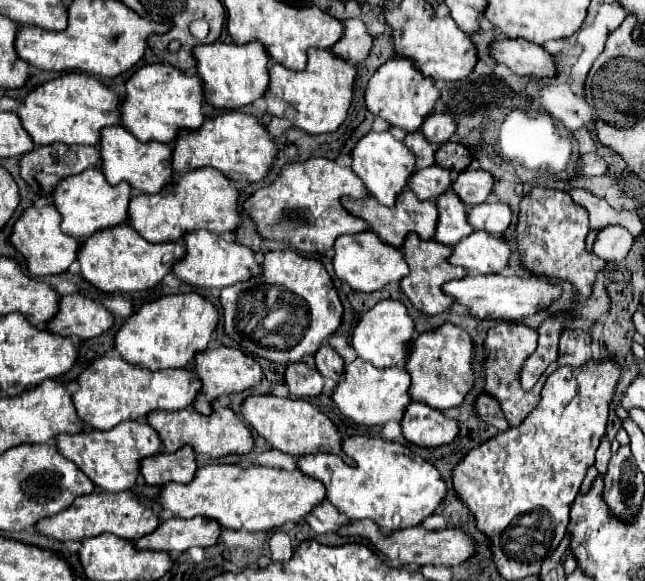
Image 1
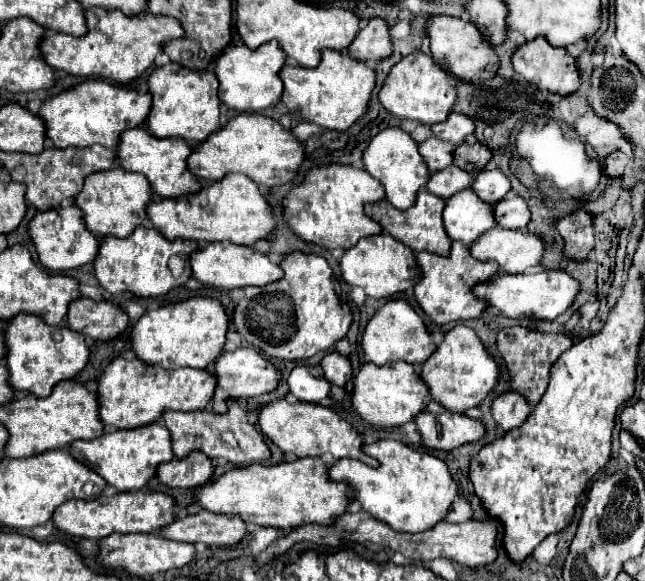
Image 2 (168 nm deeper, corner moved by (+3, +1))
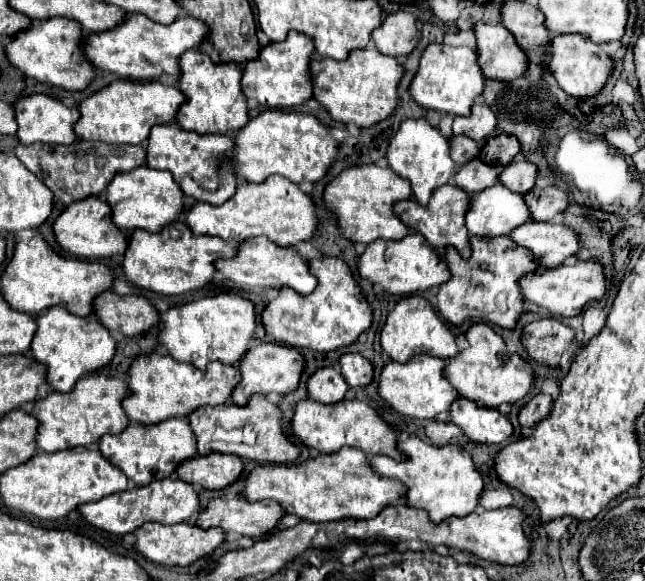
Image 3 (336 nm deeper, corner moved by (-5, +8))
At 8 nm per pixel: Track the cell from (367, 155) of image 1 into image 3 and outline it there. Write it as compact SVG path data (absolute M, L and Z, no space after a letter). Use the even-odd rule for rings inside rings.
M406 119L400 125L398 133L390 139L390 145L386 149L386 159L392 171L410 181L412 199L418 201L420 205L428 205L432 191L448 183L456 173L456 165L452 163L448 153L448 139L442 137L440 131L432 127L426 119Z

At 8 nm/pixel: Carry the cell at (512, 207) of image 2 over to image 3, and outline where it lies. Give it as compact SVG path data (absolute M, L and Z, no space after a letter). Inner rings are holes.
M534 187L524 193L524 203L532 213L532 221L552 221L568 207L568 195L558 187Z

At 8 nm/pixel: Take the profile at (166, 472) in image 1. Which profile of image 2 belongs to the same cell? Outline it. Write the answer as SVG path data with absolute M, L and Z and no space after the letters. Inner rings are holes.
M192 452L186 458L174 458L158 466L158 480L170 488L200 488L214 474L214 462L202 454Z

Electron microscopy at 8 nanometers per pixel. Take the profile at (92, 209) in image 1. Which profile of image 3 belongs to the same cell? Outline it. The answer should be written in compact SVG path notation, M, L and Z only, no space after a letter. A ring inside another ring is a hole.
M148 167L132 169L132 173L116 173L112 185L106 189L106 201L112 209L112 221L118 229L146 229L150 233L160 231L172 223L182 211L182 191L172 179L170 171L156 171Z

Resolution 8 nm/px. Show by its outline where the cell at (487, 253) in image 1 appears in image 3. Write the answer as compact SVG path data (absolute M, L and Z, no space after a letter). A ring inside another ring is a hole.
M528 221L528 225L514 229L510 237L516 241L516 245L532 251L534 261L542 269L554 269L562 265L566 257L572 257L580 249L576 233L562 223Z

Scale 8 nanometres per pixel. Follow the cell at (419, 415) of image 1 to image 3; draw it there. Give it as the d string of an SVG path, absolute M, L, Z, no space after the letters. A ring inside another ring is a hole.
M458 397L450 405L450 421L474 443L504 443L512 435L512 425L506 415L490 407L478 407L464 397Z

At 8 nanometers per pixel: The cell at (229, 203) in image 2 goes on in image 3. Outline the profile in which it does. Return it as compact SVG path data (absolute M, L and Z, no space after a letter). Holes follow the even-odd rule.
M272 175L262 183L240 183L234 197L230 197L224 205L216 207L198 201L190 209L186 209L184 215L186 225L192 227L194 233L216 235L232 245L250 237L264 235L280 247L290 247L300 241L308 241L316 229L312 199L302 193L298 185L280 175Z

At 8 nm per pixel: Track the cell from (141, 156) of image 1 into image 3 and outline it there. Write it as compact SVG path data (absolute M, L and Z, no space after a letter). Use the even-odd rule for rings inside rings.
M176 123L156 125L148 135L146 165L152 169L170 171L184 195L210 205L222 205L234 195L236 189L236 179L232 171L226 169L232 145L232 139L226 135L200 135L196 131L180 129Z

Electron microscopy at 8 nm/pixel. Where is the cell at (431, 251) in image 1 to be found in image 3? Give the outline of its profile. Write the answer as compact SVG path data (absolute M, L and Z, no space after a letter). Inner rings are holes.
M472 237L472 257L462 259L456 249L446 247L444 261L452 273L452 277L442 283L438 289L438 311L440 315L460 325L468 317L486 319L506 329L514 329L520 313L522 313L522 295L518 289L518 279L530 271L538 271L532 255L518 247L510 237Z

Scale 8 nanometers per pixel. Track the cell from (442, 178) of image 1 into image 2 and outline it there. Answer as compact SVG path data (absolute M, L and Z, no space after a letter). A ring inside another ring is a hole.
M448 166L440 172L434 172L426 184L428 192L432 192L434 196L440 196L444 200L448 200L452 194L460 192L460 190L466 190L470 188L474 182L474 176L460 170L458 166Z

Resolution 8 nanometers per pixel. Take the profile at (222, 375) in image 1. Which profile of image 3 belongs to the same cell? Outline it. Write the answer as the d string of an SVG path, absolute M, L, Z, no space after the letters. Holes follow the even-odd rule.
M258 343L258 345L250 347L238 363L242 381L232 391L232 403L246 405L248 397L254 393L272 393L274 391L274 393L284 395L284 393L294 391L298 387L302 367L304 367L304 357L300 355L298 349L278 345L278 343Z

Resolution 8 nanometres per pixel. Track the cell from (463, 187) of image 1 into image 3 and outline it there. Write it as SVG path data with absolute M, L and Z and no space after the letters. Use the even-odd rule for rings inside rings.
M512 161L500 173L500 183L514 193L526 193L536 181L536 167L528 161Z

